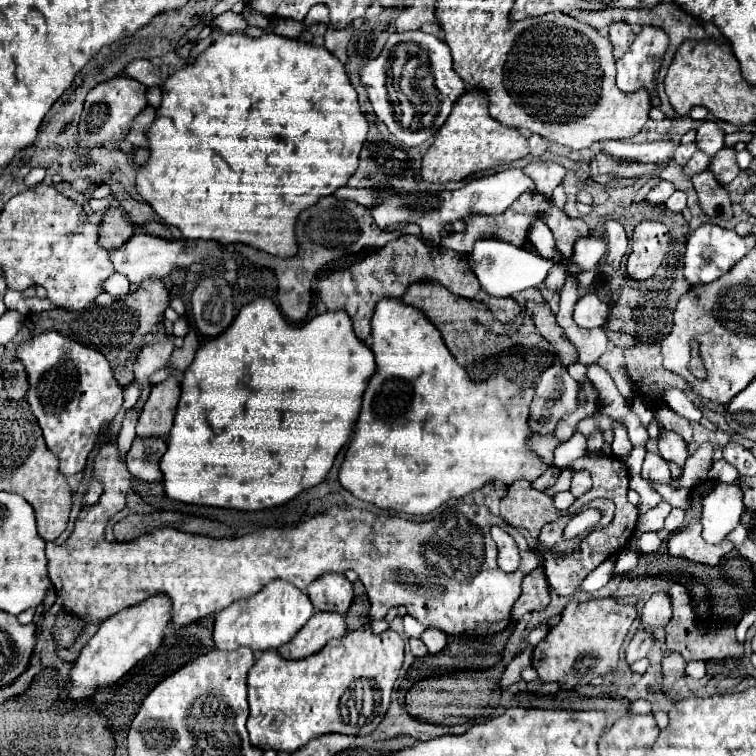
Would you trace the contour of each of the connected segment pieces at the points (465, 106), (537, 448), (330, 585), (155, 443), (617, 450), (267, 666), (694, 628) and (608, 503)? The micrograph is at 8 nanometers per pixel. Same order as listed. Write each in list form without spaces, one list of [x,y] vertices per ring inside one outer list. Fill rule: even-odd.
[[[469,90],[457,100],[451,116],[441,126],[435,142],[423,156],[421,178],[425,182],[437,182],[437,184],[459,182],[475,172],[499,164],[509,164],[513,160],[525,158],[527,154],[529,154],[528,139],[517,128],[497,124],[489,116],[489,104],[485,104],[485,96],[481,96],[481,92]]]
[[[533,434],[529,438],[529,448],[535,452],[535,456],[539,456],[547,466],[555,466],[553,462],[553,452],[555,448],[559,446],[559,440],[553,438],[553,436],[539,436],[539,434]]]
[[[325,574],[309,584],[307,596],[319,612],[347,614],[353,600],[353,586],[343,574]]]
[[[135,436],[133,446],[125,458],[129,472],[139,480],[159,482],[163,478],[159,472],[159,460],[165,450],[165,436]]]
[[[619,424],[615,426],[615,440],[613,440],[611,448],[613,448],[613,456],[617,456],[617,458],[625,458],[625,456],[629,456],[629,452],[631,452],[627,432],[625,432]]]
[[[359,628],[355,632],[345,634],[339,640],[331,640],[321,652],[303,660],[285,660],[279,656],[279,652],[265,650],[249,670],[247,678],[251,710],[247,730],[251,744],[255,748],[263,750],[271,748],[277,752],[291,754],[309,740],[319,738],[323,734],[349,734],[349,736],[371,734],[389,708],[393,684],[403,664],[403,644],[405,644],[403,638],[393,630],[373,634],[369,628]]]
[[[671,584],[671,588],[667,588],[667,594],[669,594],[671,604],[673,604],[673,618],[665,628],[667,650],[681,654],[687,662],[689,660],[705,660],[707,662],[707,660],[723,660],[723,658],[741,658],[743,656],[743,646],[737,644],[733,626],[721,628],[721,630],[717,630],[717,634],[707,634],[707,636],[701,634],[701,630],[699,630],[699,626],[695,622],[693,604],[691,604],[691,598],[689,598],[685,586]]]
[[[597,498],[591,501],[586,508],[597,509],[601,512],[600,526],[608,525],[614,516],[614,504],[611,500],[605,498]]]

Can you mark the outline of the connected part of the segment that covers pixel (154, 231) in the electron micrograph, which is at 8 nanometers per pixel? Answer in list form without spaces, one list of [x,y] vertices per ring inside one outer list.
[[[147,222],[147,224],[143,224],[143,228],[145,228],[145,232],[151,234],[151,236],[161,236],[161,238],[165,238],[165,240],[173,240],[171,230],[169,230],[165,224],[161,224],[161,222]]]

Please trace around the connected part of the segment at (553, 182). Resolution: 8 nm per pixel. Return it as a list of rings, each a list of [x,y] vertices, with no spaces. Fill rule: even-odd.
[[[535,162],[535,164],[529,164],[525,168],[525,174],[535,182],[537,190],[545,196],[551,196],[551,192],[561,184],[561,180],[565,178],[567,170],[559,164],[553,164],[553,162]]]

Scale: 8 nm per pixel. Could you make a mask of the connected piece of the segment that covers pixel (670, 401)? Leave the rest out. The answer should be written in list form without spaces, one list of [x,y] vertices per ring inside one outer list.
[[[669,388],[665,394],[663,394],[663,398],[665,398],[665,404],[673,410],[673,412],[677,412],[679,416],[683,416],[683,418],[687,418],[687,420],[691,420],[691,422],[699,422],[701,420],[701,410],[687,398],[687,394],[683,392],[683,390],[677,390],[677,388]]]

